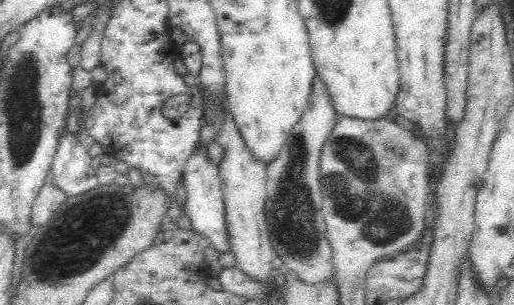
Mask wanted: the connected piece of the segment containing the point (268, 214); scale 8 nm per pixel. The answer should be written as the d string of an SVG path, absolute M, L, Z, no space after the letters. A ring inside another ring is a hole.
M318 74L313 79L311 97L308 98L308 105L301 114L299 121L295 122L291 132L287 134L285 143L281 149L275 152L275 159L266 163L266 195L264 220L270 235L270 242L277 255L284 261L283 270L293 272L307 282L327 281L334 277L334 267L331 263L332 249L326 238L325 220L323 215L323 197L320 191L320 162L322 150L327 139L335 128L342 115L331 103L323 80Z

